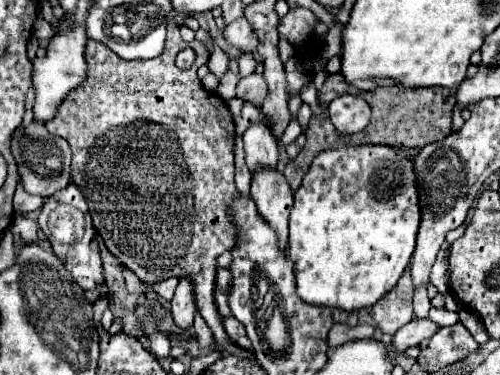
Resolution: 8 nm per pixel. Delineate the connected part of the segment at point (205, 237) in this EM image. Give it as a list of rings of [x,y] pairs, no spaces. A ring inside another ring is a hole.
[[[170,22],[166,48],[158,58],[122,60],[100,42],[88,40],[86,62],[86,82],[66,96],[66,102],[62,102],[46,128],[50,134],[66,138],[72,148],[70,176],[88,202],[96,232],[106,248],[146,284],[160,282],[166,274],[190,276],[198,312],[214,332],[216,344],[224,346],[232,356],[254,358],[254,352],[230,344],[222,316],[214,306],[216,258],[234,246],[234,226],[226,218],[226,206],[236,198],[238,190],[234,184],[232,114],[216,92],[204,88],[197,74],[198,68],[208,62],[204,44],[196,40],[184,42],[178,24]],[[184,48],[196,52],[196,60],[188,70],[180,70],[174,64],[176,54]]]

